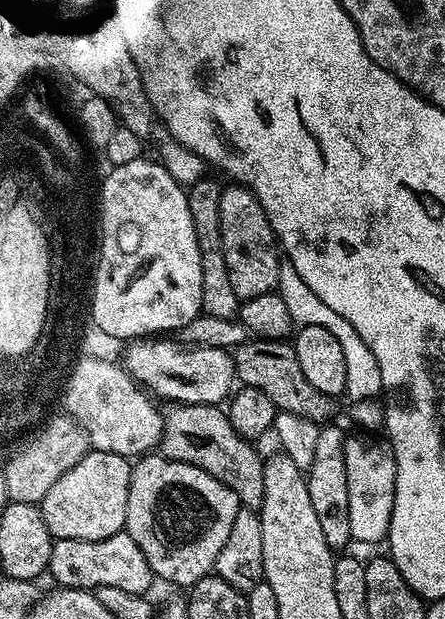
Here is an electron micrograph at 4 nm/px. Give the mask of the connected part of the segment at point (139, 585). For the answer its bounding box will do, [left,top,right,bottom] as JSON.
[49,533,155,595]

